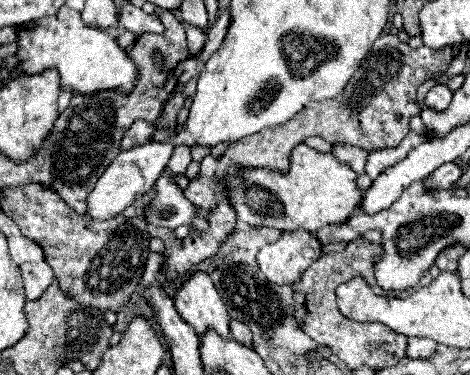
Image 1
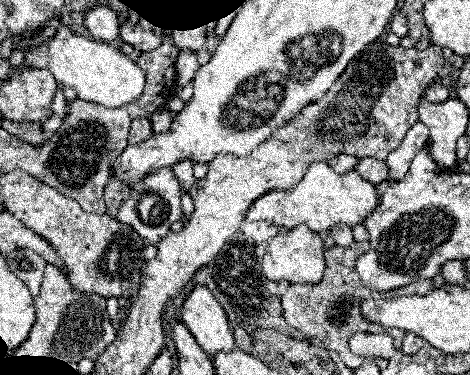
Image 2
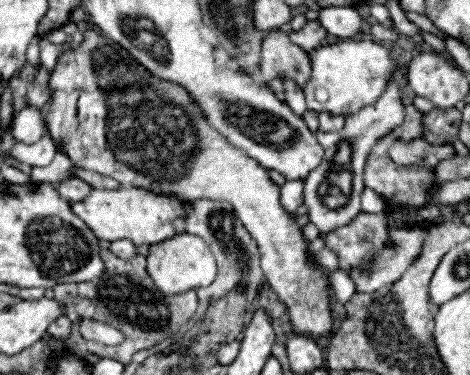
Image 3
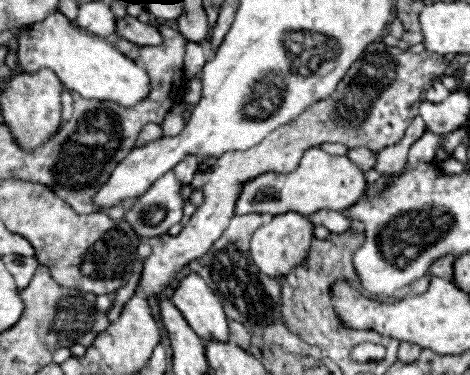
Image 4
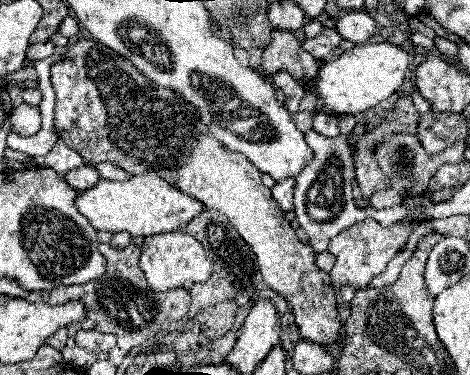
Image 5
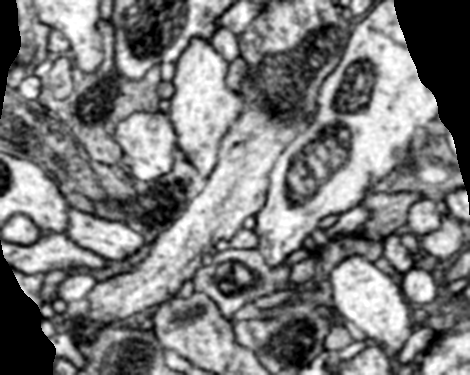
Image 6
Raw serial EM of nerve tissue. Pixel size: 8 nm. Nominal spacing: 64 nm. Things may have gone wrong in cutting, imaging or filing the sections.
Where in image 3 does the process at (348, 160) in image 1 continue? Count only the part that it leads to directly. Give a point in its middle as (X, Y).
(73, 189)

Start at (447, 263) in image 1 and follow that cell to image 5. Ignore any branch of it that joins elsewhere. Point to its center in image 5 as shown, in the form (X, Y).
(7, 286)

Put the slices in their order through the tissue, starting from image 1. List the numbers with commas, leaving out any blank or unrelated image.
1, 4, 2, 6, 5, 3

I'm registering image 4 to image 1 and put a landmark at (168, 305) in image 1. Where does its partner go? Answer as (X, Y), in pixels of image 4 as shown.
(161, 295)

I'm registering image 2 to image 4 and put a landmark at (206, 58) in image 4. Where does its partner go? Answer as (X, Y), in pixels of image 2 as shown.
(200, 59)

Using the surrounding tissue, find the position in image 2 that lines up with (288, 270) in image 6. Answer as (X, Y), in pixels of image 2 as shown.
(144, 143)

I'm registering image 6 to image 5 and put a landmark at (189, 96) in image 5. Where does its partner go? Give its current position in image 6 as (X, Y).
(322, 128)

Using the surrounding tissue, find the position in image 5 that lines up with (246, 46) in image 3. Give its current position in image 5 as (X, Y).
(250, 49)

